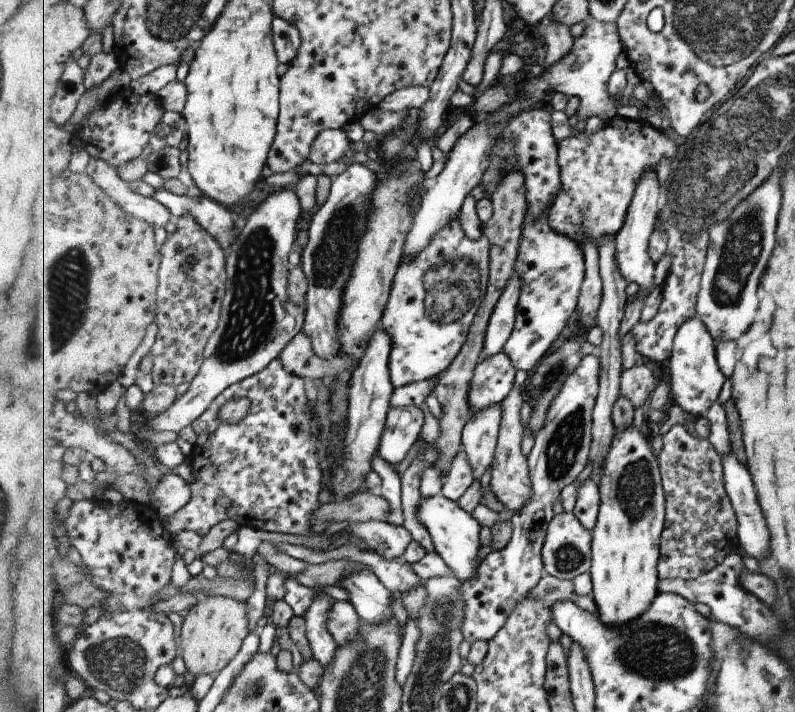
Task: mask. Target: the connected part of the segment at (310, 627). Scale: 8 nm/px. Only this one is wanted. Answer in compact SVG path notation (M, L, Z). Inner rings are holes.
M327 593L318 594L306 616L306 636L312 656L317 658L325 669L333 662L338 647L335 637L327 629L328 612L333 601L335 600Z

